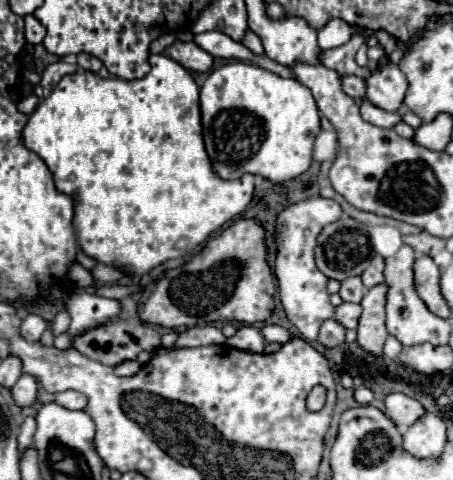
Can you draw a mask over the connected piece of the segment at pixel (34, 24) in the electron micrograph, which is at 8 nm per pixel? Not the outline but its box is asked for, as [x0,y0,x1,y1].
[25,16,45,44]

